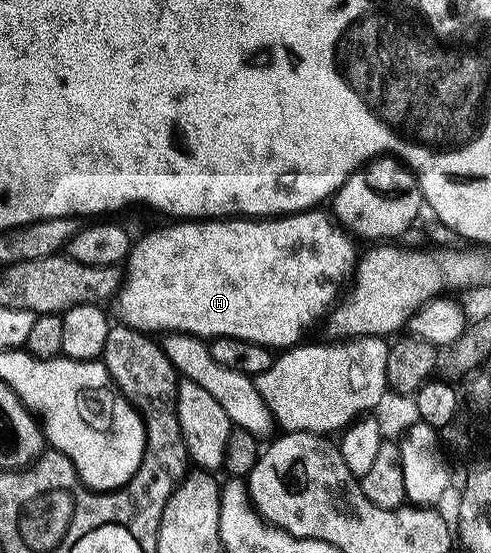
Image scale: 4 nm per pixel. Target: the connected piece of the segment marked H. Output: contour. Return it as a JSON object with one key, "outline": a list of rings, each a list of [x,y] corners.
{"outline":[[[322,210],[300,212],[296,216],[281,218],[223,218],[205,222],[174,222],[171,225],[171,228],[162,228],[159,232],[152,233],[151,236],[143,235],[133,245],[128,269],[124,274],[122,291],[116,297],[118,312],[122,315],[121,323],[138,332],[147,334],[183,332],[189,336],[201,336],[207,342],[220,338],[240,338],[244,342],[256,342],[271,350],[289,350],[299,347],[309,337],[306,335],[309,334],[313,324],[321,325],[329,317],[339,303],[348,282],[353,281],[354,273],[358,271],[360,251],[358,252],[357,246],[359,247],[359,245],[356,243],[355,237],[347,234],[342,225],[335,221],[333,215],[326,213],[325,216]]]}

